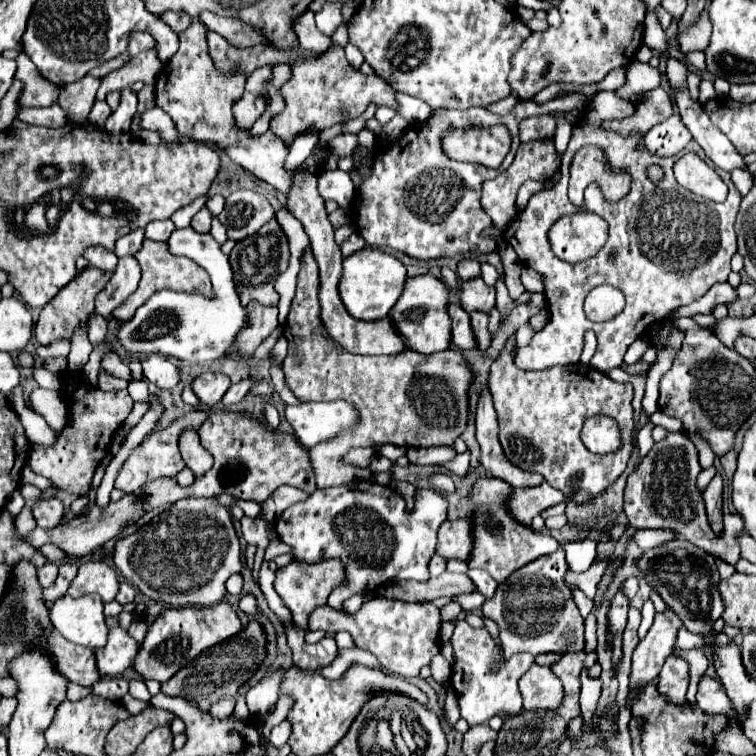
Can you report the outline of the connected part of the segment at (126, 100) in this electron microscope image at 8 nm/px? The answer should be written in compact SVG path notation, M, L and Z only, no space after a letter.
M122 89L120 105L118 105L118 109L106 119L104 129L106 129L108 133L112 133L112 135L120 135L120 133L130 131L132 117L136 115L136 105L138 105L136 95L134 95L130 89Z

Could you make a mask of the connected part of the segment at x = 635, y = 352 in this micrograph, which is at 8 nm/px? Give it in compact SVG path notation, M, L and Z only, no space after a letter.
M637 339L634 343L630 345L628 348L623 361L624 362L637 362L642 355L647 351L647 348L650 347L650 344L647 341L643 339Z

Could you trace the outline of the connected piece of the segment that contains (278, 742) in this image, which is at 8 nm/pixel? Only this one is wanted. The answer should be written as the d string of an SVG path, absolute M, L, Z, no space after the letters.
M282 721L271 731L269 741L276 747L284 745L292 732L292 728L289 721Z

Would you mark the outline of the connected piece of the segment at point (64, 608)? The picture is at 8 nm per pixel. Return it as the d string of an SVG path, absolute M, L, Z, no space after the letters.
M64 595L50 605L50 621L60 635L76 645L102 647L106 645L108 627L104 623L102 599L96 595L84 595L72 599Z

